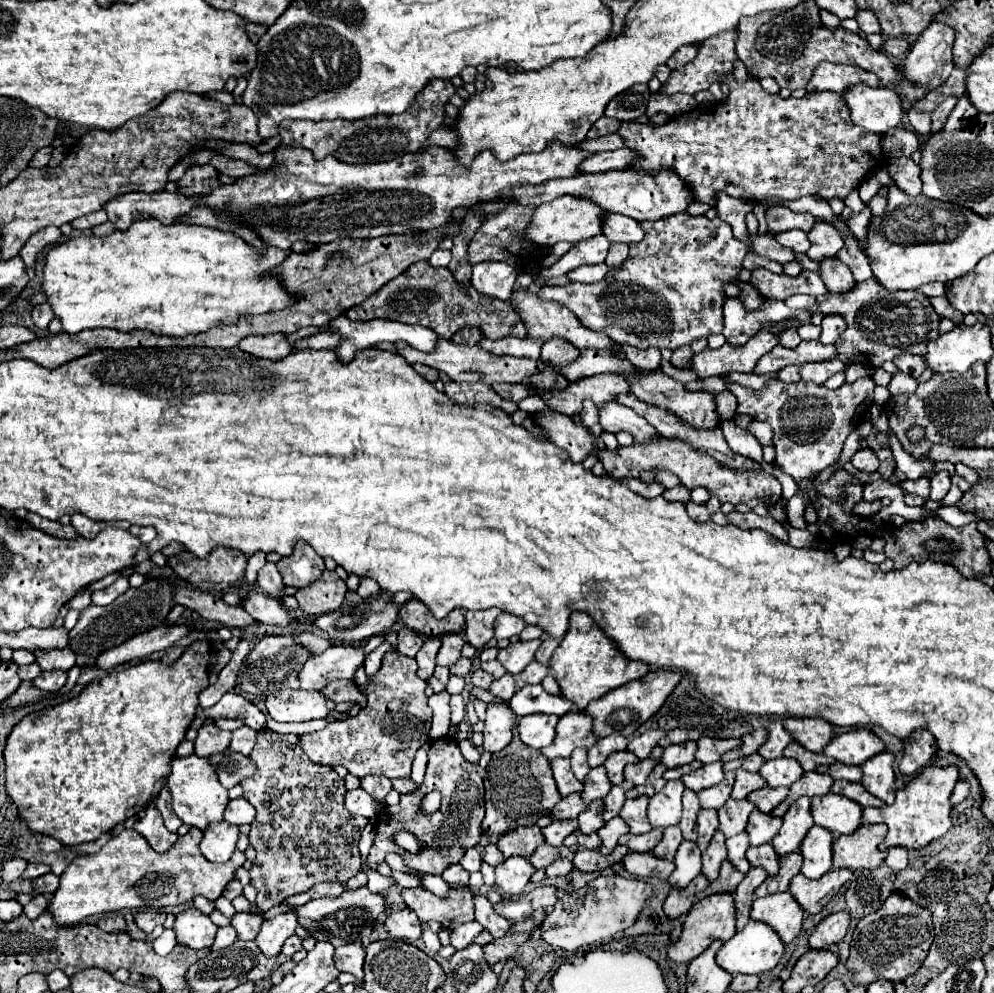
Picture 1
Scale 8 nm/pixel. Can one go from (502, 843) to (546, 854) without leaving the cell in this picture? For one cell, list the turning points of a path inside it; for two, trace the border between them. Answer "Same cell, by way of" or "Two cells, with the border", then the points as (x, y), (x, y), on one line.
Two cells, with the border (529, 859), (533, 855), (533, 852), (535, 852), (535, 850), (537, 850), (537, 848), (541, 846), (541, 844), (544, 844), (546, 841)

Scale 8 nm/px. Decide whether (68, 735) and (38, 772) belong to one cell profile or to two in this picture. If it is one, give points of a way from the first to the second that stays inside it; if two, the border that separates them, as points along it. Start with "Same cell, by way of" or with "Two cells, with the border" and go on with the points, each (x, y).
Same cell, by way of (47, 748), (40, 768)

